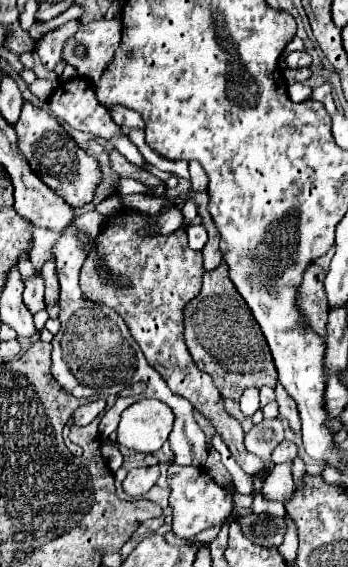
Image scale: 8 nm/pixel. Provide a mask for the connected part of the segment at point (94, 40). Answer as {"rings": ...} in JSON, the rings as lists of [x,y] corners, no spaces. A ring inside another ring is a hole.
{"rings":[[[93,20],[89,24],[81,24],[81,28],[65,42],[62,60],[77,68],[78,76],[91,82],[101,78],[107,64],[113,60],[115,50],[121,42],[121,22],[119,20]],[[77,44],[85,46],[85,58],[75,58],[73,48]]]}

